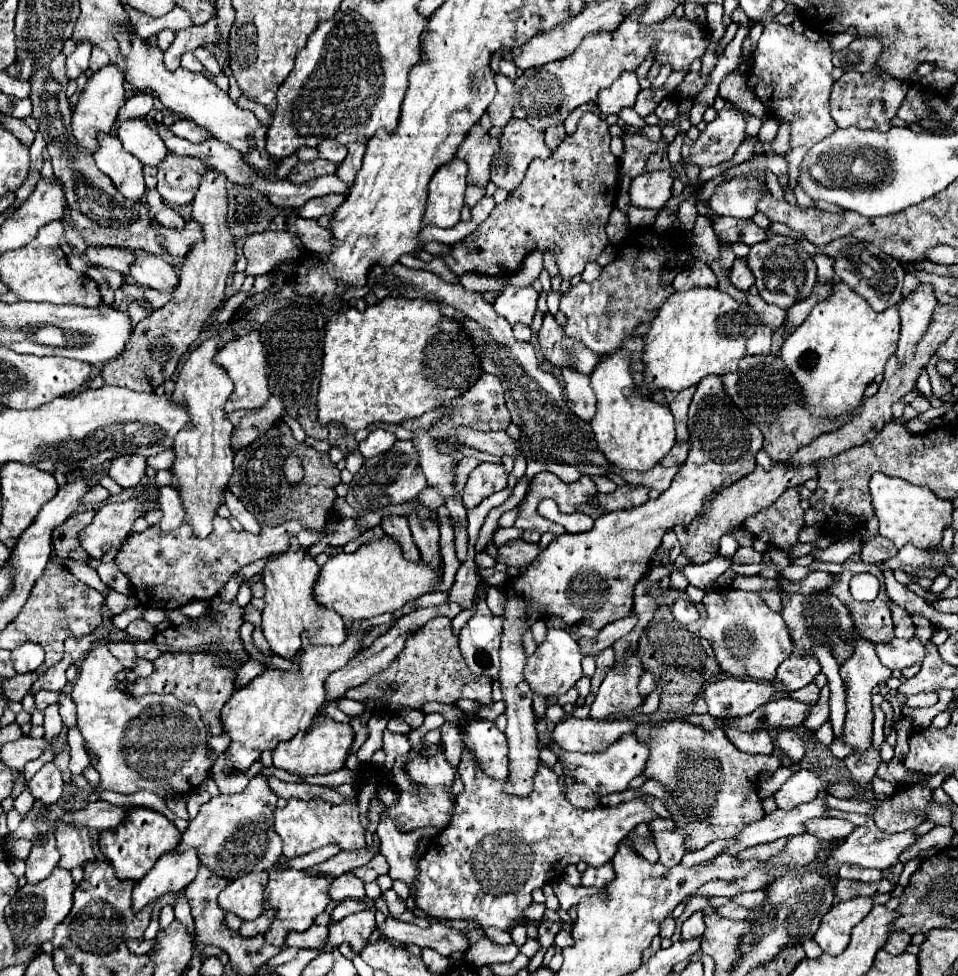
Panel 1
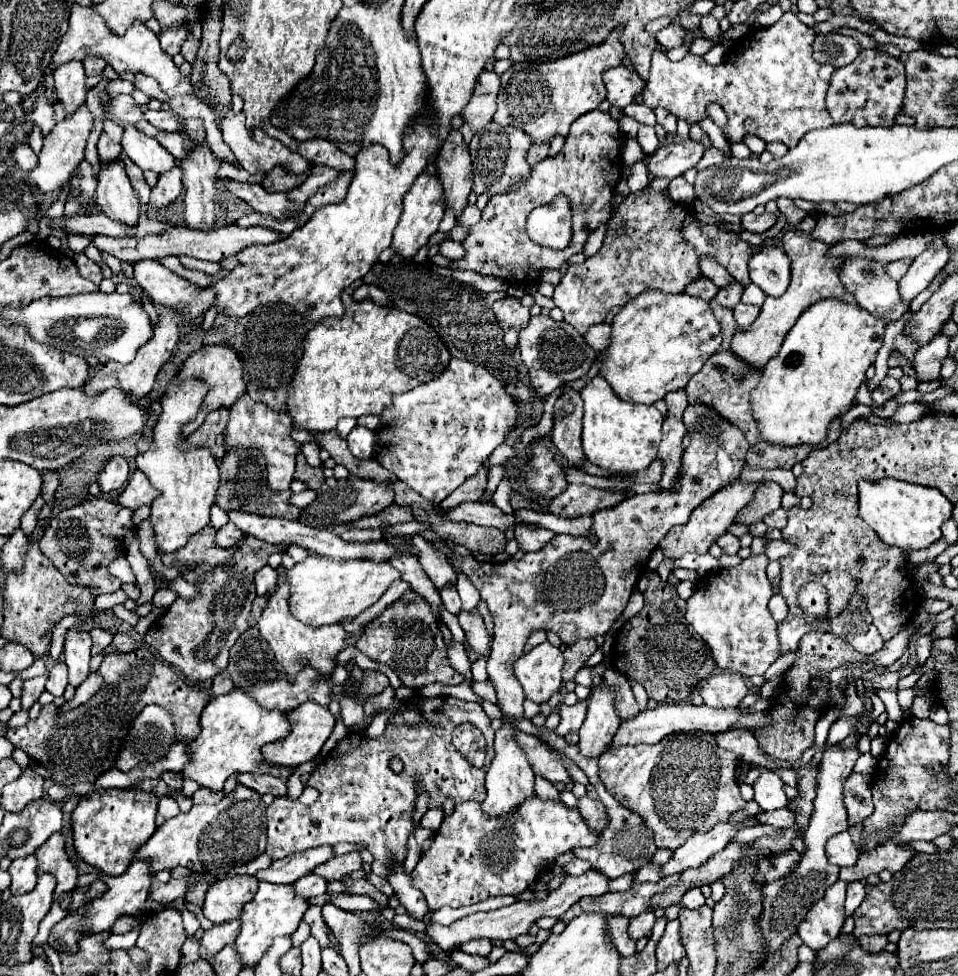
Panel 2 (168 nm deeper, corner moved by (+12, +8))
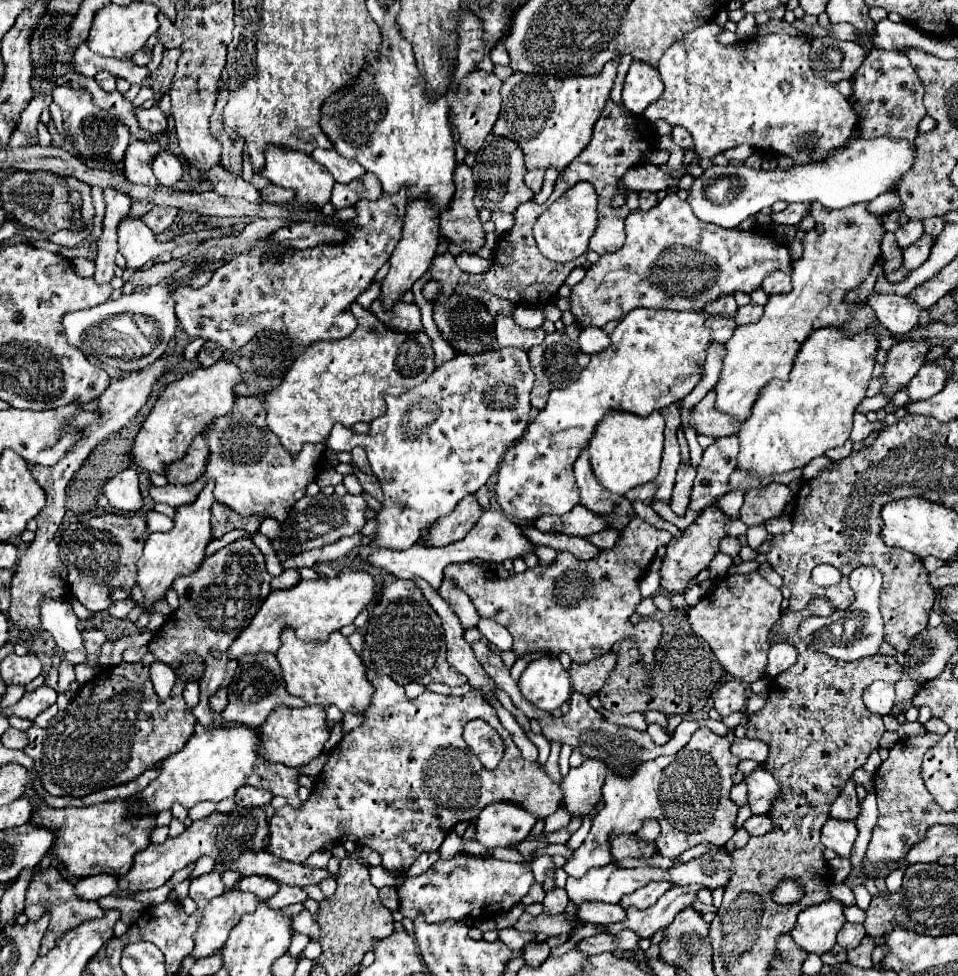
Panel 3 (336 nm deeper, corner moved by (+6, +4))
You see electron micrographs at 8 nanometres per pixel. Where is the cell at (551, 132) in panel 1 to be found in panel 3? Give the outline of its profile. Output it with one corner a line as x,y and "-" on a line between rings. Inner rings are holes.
530,169
530,171
526,173
526,185
528,185
534,193
538,193
538,191
542,189
542,181
544,181
544,169

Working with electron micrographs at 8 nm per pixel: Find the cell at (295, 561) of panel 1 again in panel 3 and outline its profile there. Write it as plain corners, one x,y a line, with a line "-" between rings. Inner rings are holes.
286,627
280,635
280,649
276,653
288,693
304,699
308,705
330,707
336,705
342,713
362,715
370,705
372,685
366,679
366,667
340,631
334,631
324,643
308,643
296,637
294,629

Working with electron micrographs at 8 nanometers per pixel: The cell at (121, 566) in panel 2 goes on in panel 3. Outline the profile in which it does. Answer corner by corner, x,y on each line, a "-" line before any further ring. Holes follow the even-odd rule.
210,479
202,491
198,493
196,501
192,501
190,505
182,505
176,507
176,515
174,515
174,527
168,533
154,533
148,537
146,545
144,545
144,553
138,561
138,577
136,583
142,587
144,597
146,597
146,607
150,607
154,601
164,599
166,589
172,585
172,581
178,575
188,575
194,571
194,567
198,567
204,559
204,549
212,539
212,525
210,525
210,505
214,501
212,497
212,489
214,489
214,481

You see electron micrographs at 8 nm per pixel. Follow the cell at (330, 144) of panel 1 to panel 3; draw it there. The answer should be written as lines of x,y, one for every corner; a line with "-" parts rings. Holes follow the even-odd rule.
314,149
312,159
324,165
338,183
350,183
352,179
360,179
366,173
360,163
344,159
334,149

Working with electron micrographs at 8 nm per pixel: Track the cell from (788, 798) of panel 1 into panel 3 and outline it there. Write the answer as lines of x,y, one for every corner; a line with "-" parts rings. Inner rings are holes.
756,769
746,777
748,783
748,805
752,807
752,813
764,815
772,809
774,801
780,797
780,787
772,773
766,769

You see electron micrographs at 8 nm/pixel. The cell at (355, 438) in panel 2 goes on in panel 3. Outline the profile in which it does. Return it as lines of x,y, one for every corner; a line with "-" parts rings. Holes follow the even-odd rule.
354,447
354,449
352,449
352,461
358,465
358,469
360,469
362,473
372,473
364,447

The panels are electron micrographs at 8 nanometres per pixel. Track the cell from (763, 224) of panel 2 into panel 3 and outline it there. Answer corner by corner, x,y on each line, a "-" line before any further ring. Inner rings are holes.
792,203
788,205
782,213
772,213
772,223
776,225
798,225
802,221
802,217
808,213
810,205
806,203

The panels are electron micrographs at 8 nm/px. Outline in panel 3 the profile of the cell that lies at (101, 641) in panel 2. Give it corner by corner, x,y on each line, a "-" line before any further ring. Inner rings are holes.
92,629
92,631
84,631
84,639
86,639
86,651
88,651
88,655
98,655
100,647
106,641
106,635
100,629

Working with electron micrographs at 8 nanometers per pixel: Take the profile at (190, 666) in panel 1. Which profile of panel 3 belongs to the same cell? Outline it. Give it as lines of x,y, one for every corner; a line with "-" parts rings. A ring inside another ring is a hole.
148,652
138,663
122,661
116,667
100,671
94,679
82,685
78,695
70,701
66,711
56,713
56,723
50,723
46,729
32,725
28,735
28,745
22,749
30,755
36,763
36,773
50,795
70,795
70,797
84,797
88,793
100,791
102,787
112,787
118,783
126,783
136,779
144,773
150,765
174,755
176,751
184,749
188,739
194,733
196,717
192,709
186,705
182,691
184,683
190,680
198,681
204,672
204,661
197,655
185,655
181,660
180,669
176,671
177,678
172,687
170,697
164,701
156,695
154,685
150,681
150,665
157,661
152,653

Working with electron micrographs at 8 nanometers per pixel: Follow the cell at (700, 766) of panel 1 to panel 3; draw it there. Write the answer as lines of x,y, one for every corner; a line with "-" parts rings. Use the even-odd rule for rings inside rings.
698,729
688,745
684,745
678,753
668,755
668,757
656,757
652,761
640,763
630,775
616,775
608,773
604,779
602,787
602,797
604,797
604,809
598,811
598,815
592,819
592,829
586,837
586,841
574,851
574,857
568,859
564,865
564,871
570,877
584,877
592,867
602,867
612,861
610,855
610,845
608,845
608,835
612,833
636,833
646,819
654,819
660,825
660,835
656,839
658,853
676,859
682,855
686,849
698,845
698,843
714,843
714,845
726,845
726,841
734,835
734,823
738,815
738,805
730,799
730,789
734,787
732,775
738,771
740,759
736,759
730,753
730,743
734,739
734,733
728,737
718,737
710,729

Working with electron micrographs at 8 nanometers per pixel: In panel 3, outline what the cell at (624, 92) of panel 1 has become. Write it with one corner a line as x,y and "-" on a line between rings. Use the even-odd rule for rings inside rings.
634,61
624,79
622,101
626,109
634,115
640,115
650,103
654,103
664,91
664,83
654,67
648,67
642,61

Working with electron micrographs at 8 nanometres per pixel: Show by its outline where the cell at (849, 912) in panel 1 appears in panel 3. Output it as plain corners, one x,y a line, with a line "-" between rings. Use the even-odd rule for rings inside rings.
828,899
800,911
790,935
804,951
822,955
836,945
836,935
844,923
844,903
838,899

